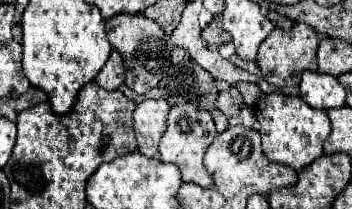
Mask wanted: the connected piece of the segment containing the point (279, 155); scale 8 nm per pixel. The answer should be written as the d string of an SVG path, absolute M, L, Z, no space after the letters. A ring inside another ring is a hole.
M281 92L261 96L255 104L255 118L259 122L259 134L265 156L293 170L301 170L313 160L317 160L323 154L323 142L331 132L325 110L311 108L301 96L285 96Z

